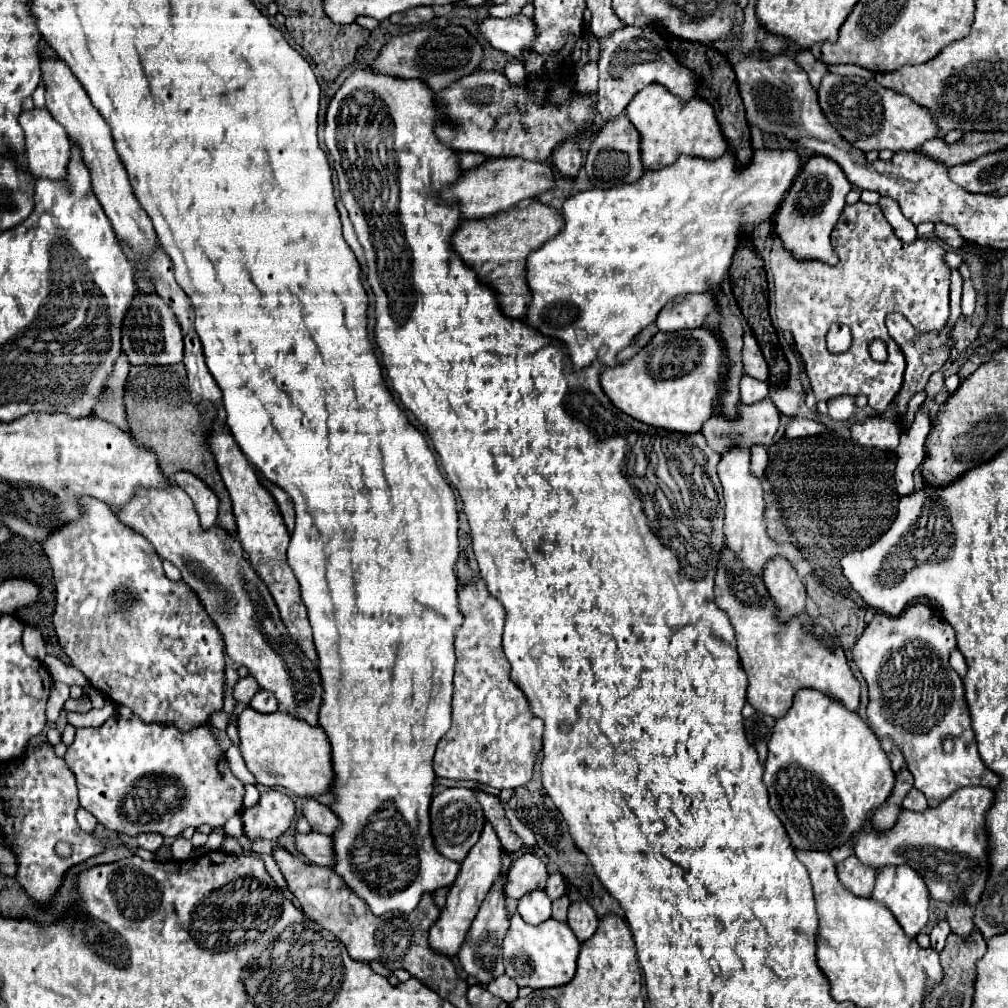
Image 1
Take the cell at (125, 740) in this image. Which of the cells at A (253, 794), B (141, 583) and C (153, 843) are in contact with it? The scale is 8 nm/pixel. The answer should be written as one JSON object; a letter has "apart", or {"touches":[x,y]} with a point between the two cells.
{"A":{"touches":[243,797]},"B":{"touches":[169,723]},"C":{"touches":[151,832]}}

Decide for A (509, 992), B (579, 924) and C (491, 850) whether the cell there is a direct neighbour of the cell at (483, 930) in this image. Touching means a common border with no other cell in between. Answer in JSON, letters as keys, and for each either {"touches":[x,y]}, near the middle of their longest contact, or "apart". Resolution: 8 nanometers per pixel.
{"A":{"touches":[495,978]},"B":"apart","C":{"touches":[481,902]}}

